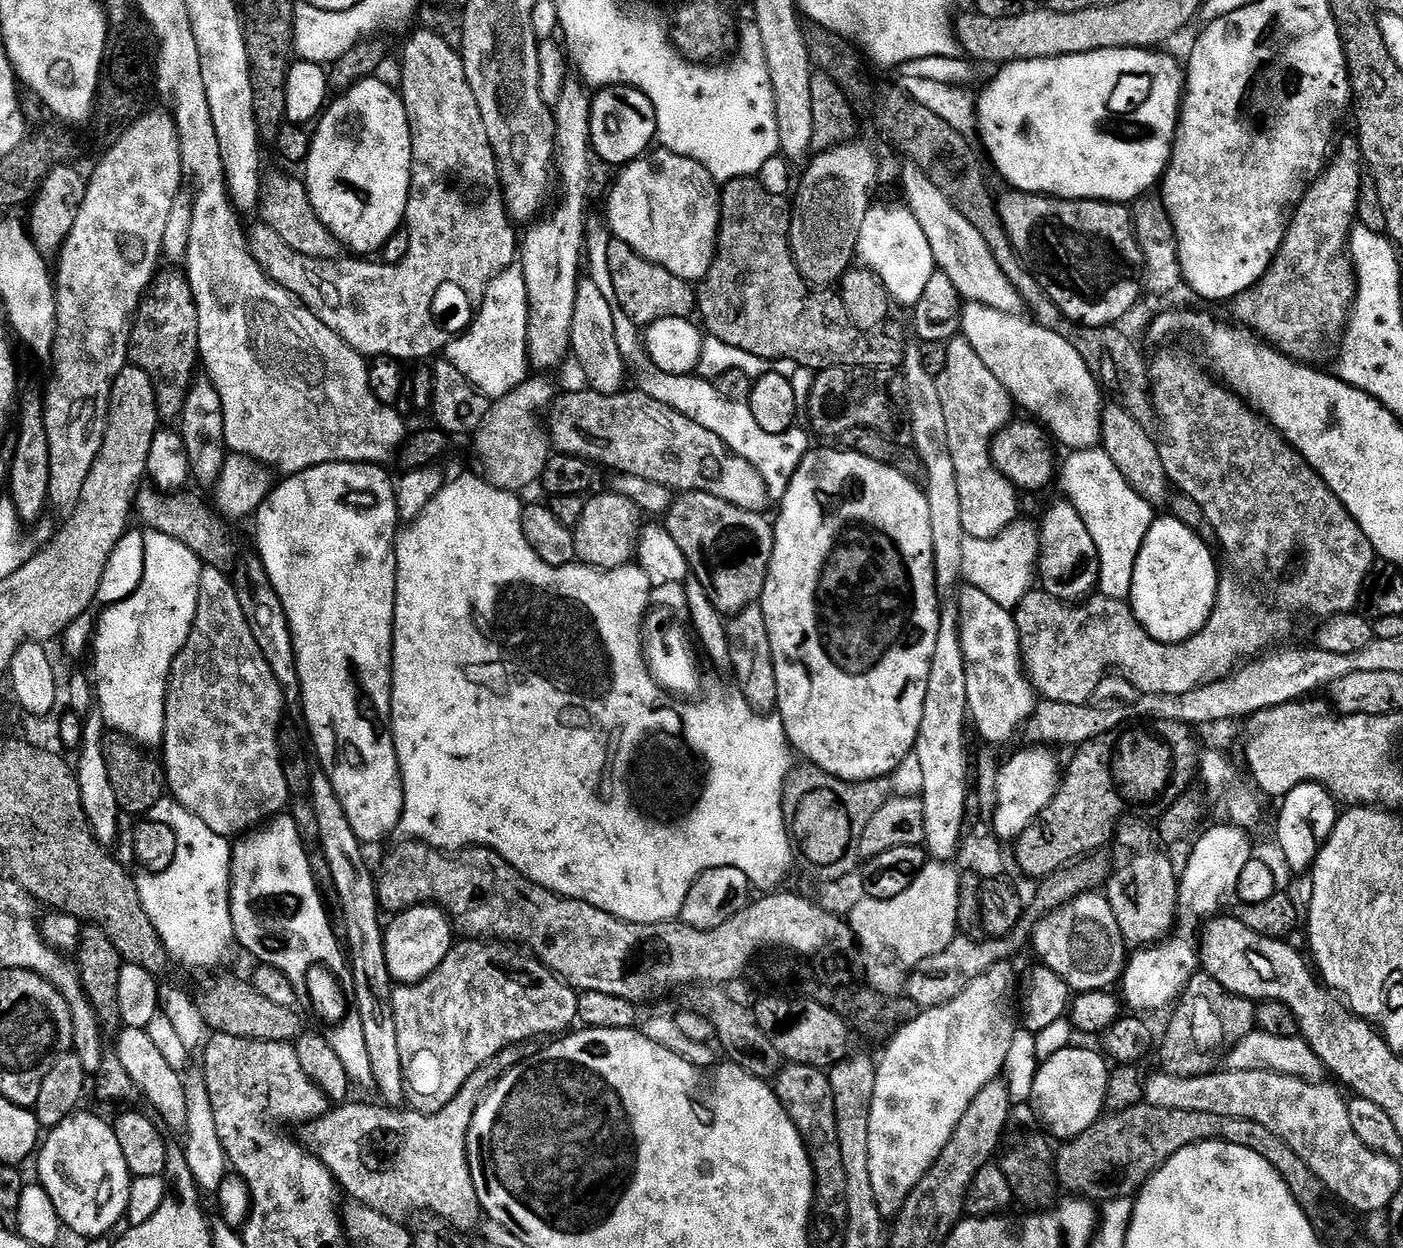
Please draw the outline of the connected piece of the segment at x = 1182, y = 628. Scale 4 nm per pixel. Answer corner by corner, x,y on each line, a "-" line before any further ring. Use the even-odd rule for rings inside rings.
1162,515
1156,518
1149,528
1149,532
1145,535
1144,544
1141,546
1140,553
1137,554
1136,565
1133,566
1133,580
1130,595
1130,605
1132,612
1137,622
1151,635
1154,639
1160,640
1164,644
1179,643
1182,640
1190,639
1192,635
1198,634
1204,626
1206,626
1208,619
1211,618
1212,611
1215,608
1216,594
1219,590
1221,573
1216,573
1216,560
1212,557
1212,552
1208,549
1208,544
1191,528
1188,524
1183,524
1180,520
1175,520
1172,516

